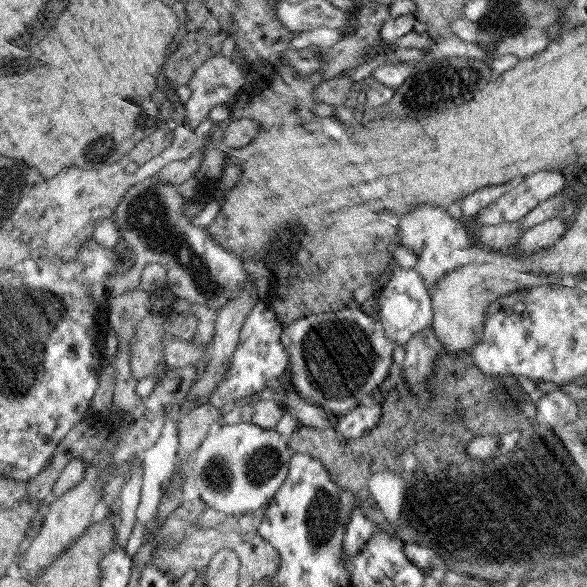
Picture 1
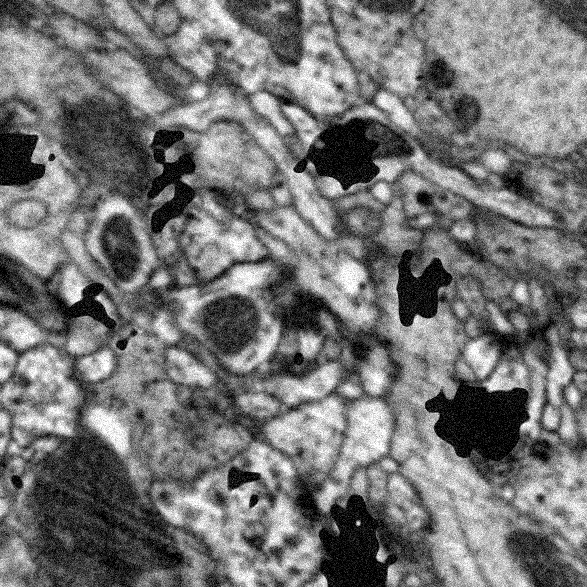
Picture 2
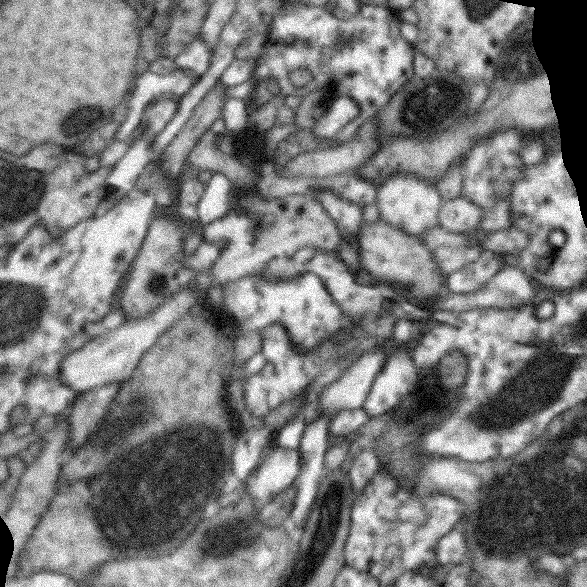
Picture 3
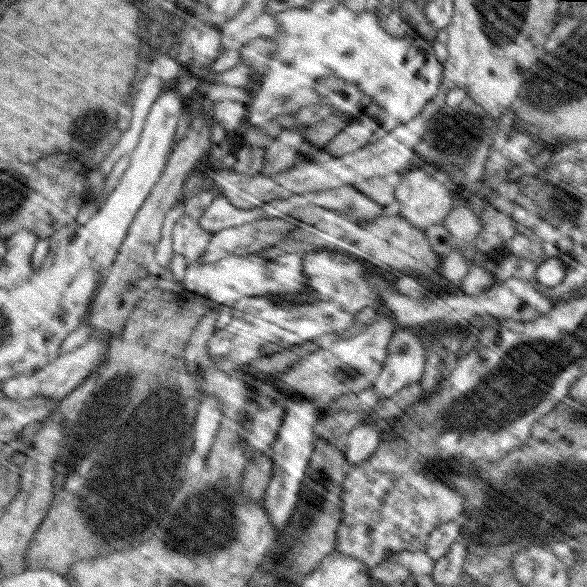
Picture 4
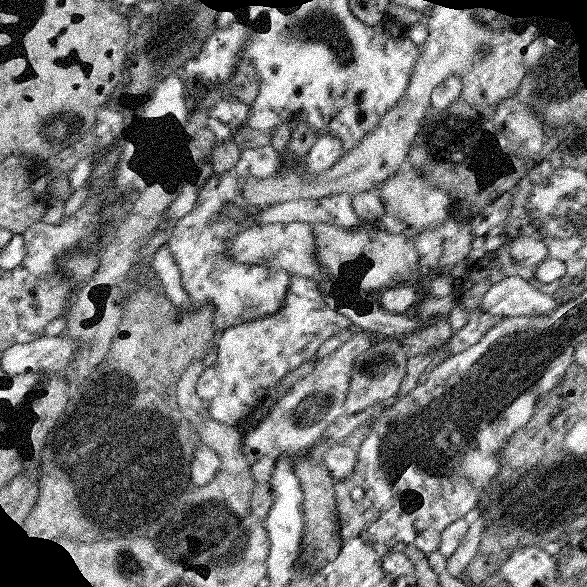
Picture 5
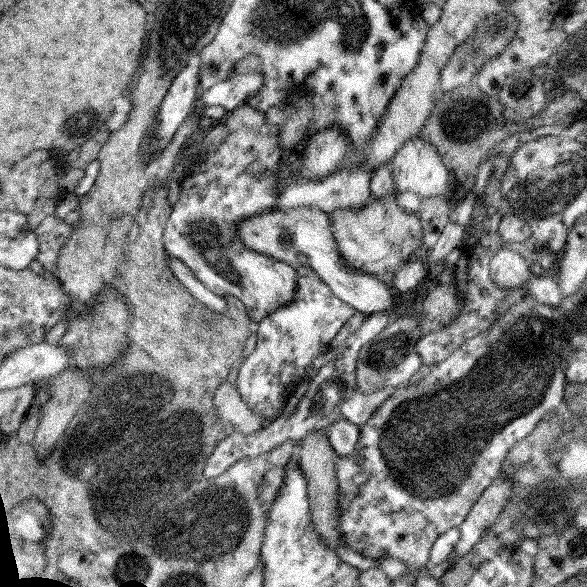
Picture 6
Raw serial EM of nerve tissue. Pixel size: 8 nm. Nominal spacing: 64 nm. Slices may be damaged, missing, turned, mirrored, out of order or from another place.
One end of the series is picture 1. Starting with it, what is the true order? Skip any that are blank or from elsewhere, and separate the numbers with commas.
1, 2, 3, 4, 5, 6

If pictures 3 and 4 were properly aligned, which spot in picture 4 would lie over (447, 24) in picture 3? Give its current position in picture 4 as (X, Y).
(473, 53)

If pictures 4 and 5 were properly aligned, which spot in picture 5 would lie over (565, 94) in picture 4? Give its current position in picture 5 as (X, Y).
(566, 92)

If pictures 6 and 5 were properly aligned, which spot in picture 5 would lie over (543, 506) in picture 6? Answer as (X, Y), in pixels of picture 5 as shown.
(553, 499)

